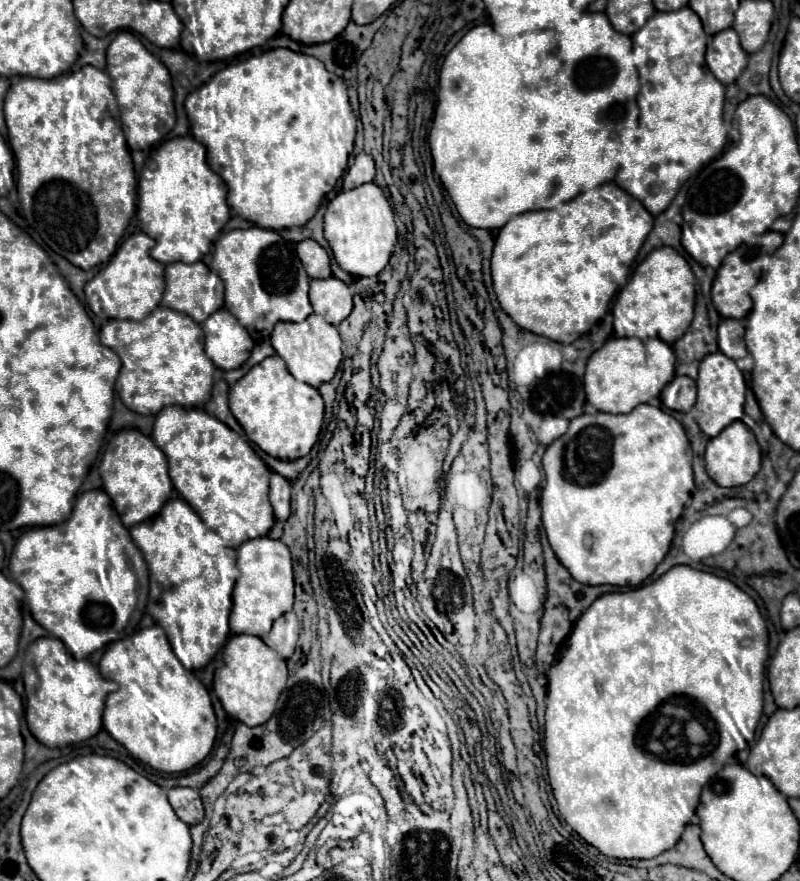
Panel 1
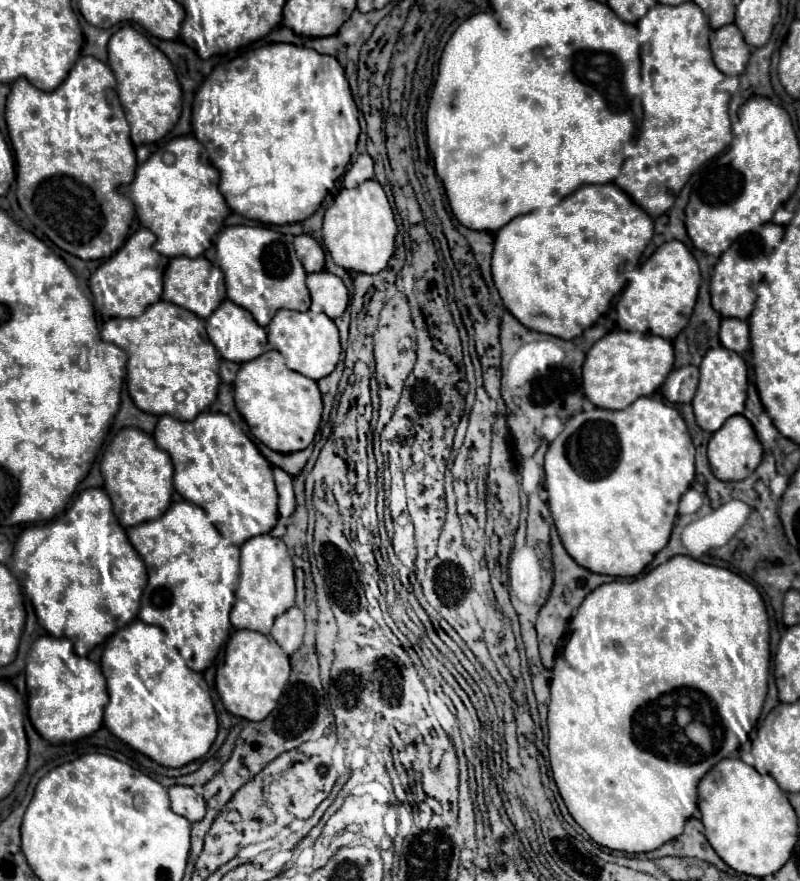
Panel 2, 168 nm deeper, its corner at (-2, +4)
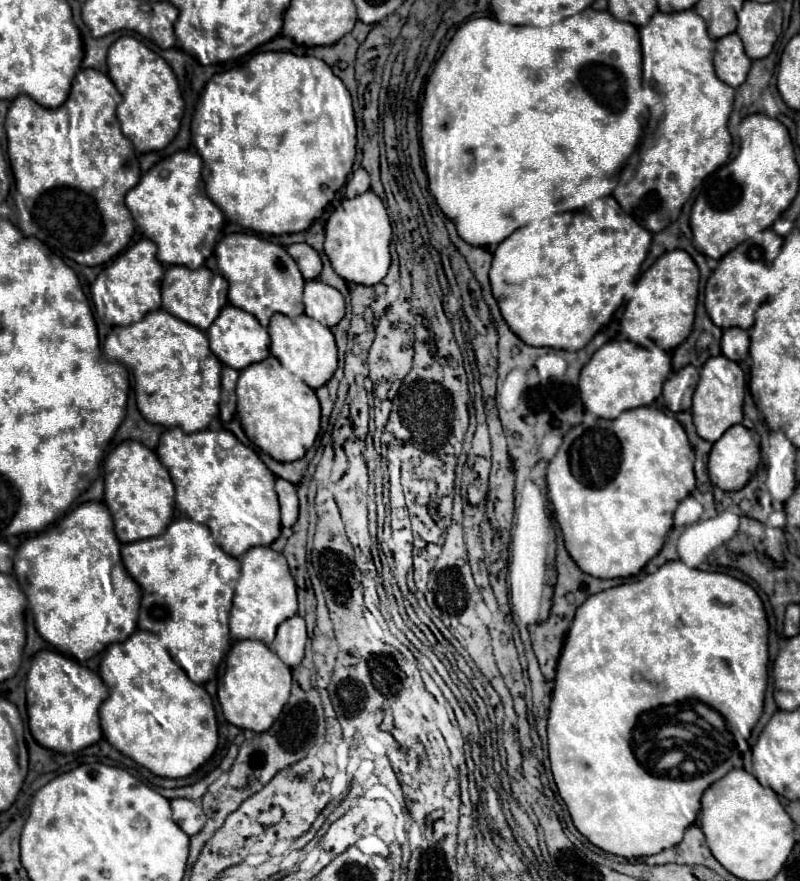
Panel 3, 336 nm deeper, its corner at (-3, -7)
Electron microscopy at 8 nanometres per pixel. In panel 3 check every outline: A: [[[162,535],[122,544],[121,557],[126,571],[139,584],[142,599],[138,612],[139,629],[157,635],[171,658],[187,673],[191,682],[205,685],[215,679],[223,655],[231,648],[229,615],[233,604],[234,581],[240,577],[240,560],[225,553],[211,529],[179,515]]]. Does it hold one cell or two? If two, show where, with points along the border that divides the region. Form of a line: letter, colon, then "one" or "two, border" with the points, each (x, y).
A: one

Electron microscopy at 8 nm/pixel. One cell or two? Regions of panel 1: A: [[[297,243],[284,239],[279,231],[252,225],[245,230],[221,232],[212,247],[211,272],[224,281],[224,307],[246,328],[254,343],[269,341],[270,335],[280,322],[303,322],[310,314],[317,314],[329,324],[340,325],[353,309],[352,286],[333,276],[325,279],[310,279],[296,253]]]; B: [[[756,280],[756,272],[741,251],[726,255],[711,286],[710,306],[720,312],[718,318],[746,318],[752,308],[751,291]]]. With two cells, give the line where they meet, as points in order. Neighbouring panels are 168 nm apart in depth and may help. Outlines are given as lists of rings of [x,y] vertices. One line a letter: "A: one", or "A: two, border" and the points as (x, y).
A: two, border (311, 279), (308, 285), (308, 300), (313, 312)
B: one

